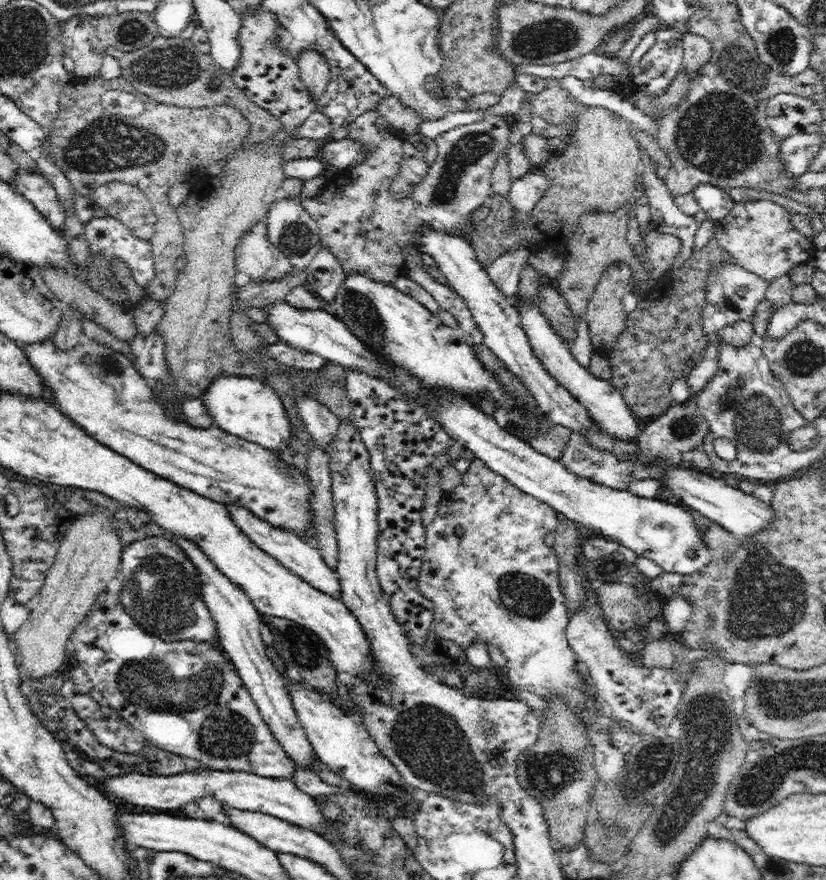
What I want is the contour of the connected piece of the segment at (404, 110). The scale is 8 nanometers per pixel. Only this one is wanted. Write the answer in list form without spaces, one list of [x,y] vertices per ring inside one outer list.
[[[392,94],[381,99],[377,112],[402,135],[411,133],[423,122],[423,119],[412,108],[401,104],[401,101]]]

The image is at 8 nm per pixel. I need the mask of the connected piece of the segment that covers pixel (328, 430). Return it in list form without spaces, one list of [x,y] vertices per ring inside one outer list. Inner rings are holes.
[[[310,396],[295,400],[298,416],[306,425],[316,445],[322,447],[324,453],[329,454],[336,433],[339,429],[339,418],[322,404],[318,399]]]

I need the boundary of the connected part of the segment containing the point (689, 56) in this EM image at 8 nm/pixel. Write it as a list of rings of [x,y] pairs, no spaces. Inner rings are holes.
[[[690,31],[683,34],[682,68],[690,80],[695,79],[699,68],[710,60],[711,52],[712,45],[707,38]]]

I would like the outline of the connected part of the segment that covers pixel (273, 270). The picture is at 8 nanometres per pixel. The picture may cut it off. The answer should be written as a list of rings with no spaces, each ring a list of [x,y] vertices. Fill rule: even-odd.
[[[265,219],[259,220],[235,250],[235,268],[247,274],[251,282],[273,281],[293,272],[288,256],[268,241],[267,230]]]

